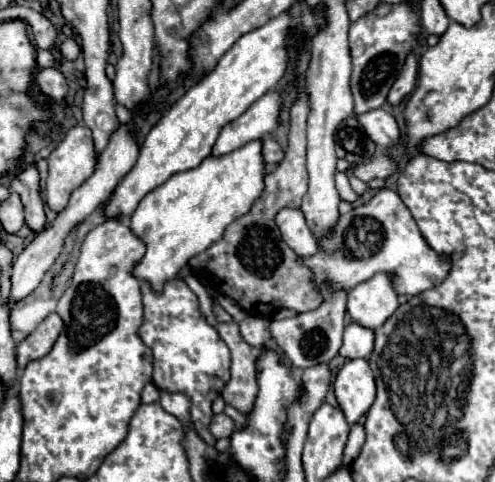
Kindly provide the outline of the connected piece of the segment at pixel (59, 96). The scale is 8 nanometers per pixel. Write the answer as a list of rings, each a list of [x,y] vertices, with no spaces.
[[[45,68],[35,76],[35,86],[43,96],[47,96],[51,102],[63,102],[67,94],[67,80],[65,76],[55,68]]]

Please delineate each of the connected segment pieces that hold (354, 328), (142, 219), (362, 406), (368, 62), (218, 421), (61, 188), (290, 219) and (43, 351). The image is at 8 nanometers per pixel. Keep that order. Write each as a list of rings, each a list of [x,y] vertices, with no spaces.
[[[351,322],[345,326],[343,346],[339,354],[345,358],[367,358],[373,352],[373,344],[375,344],[375,330]]]
[[[259,138],[229,154],[207,156],[197,168],[179,172],[151,190],[131,216],[131,230],[147,244],[147,252],[135,268],[135,276],[149,280],[153,288],[161,292],[161,284],[175,278],[191,256],[217,242],[235,218],[249,212],[265,188],[263,176],[263,140]]]
[[[349,360],[339,370],[333,388],[347,422],[355,424],[375,400],[375,380],[367,360]]]
[[[413,2],[379,4],[373,12],[353,22],[349,28],[349,46],[353,56],[351,92],[355,98],[353,114],[363,114],[381,108],[387,100],[387,92],[397,80],[405,58],[415,50],[421,36],[421,16]]]
[[[217,414],[211,424],[211,432],[215,438],[229,438],[235,430],[235,422],[227,414]]]
[[[73,126],[65,132],[63,140],[55,146],[55,150],[49,154],[49,174],[45,180],[45,194],[47,194],[47,206],[53,212],[61,212],[67,206],[67,200],[75,188],[79,188],[95,170],[95,152],[93,152],[93,140],[87,126]]]
[[[295,208],[281,210],[277,214],[277,226],[281,230],[285,244],[289,244],[289,248],[293,248],[297,256],[309,258],[317,252],[317,244],[305,224],[305,216],[301,216],[301,210]]]
[[[49,314],[31,334],[29,338],[25,338],[21,344],[17,344],[17,366],[19,370],[23,370],[29,362],[43,358],[51,352],[57,336],[63,330],[63,320],[59,314]]]

